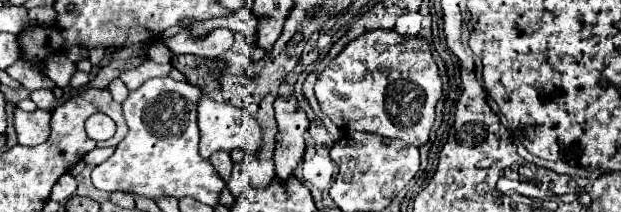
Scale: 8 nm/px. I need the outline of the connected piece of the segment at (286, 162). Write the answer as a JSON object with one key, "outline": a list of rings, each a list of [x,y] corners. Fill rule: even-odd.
{"outline":[[[285,82],[279,86],[279,94],[273,106],[275,106],[277,124],[279,124],[277,146],[273,156],[275,178],[279,178],[279,182],[287,182],[287,178],[293,174],[293,170],[303,158],[303,152],[305,152],[303,132],[309,128],[309,120],[305,112],[297,106],[293,88]]]}

